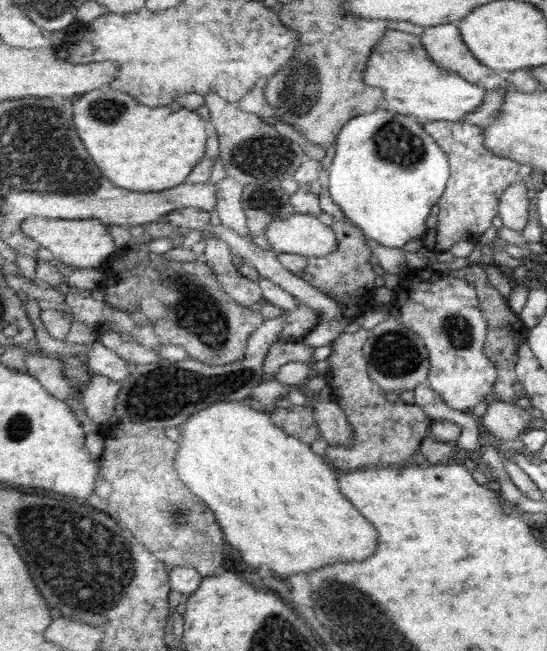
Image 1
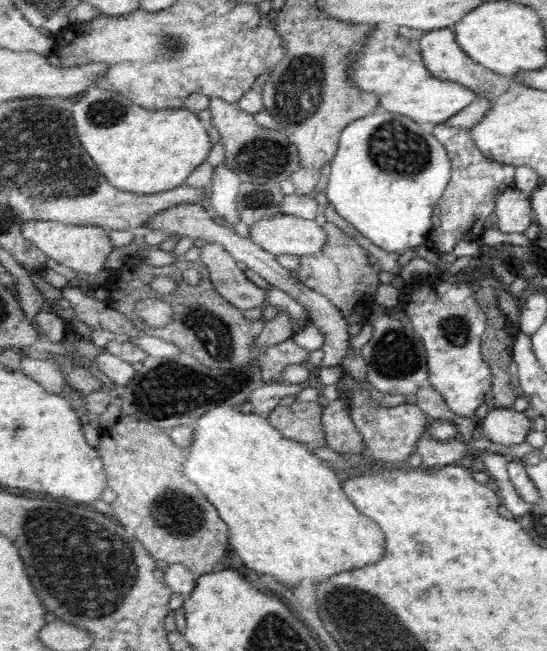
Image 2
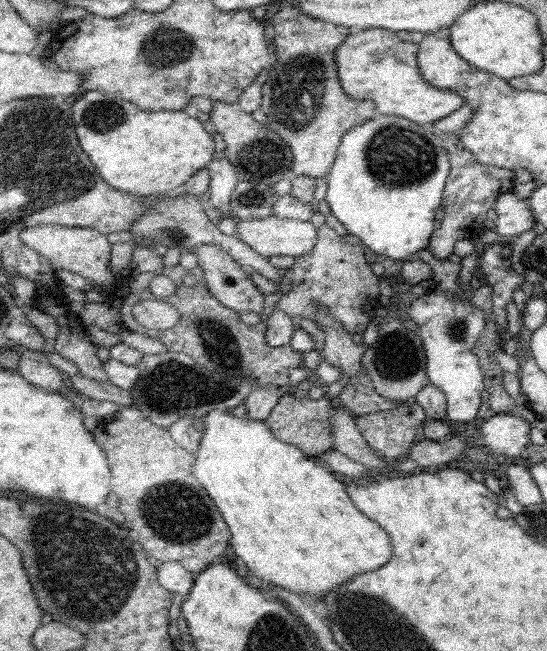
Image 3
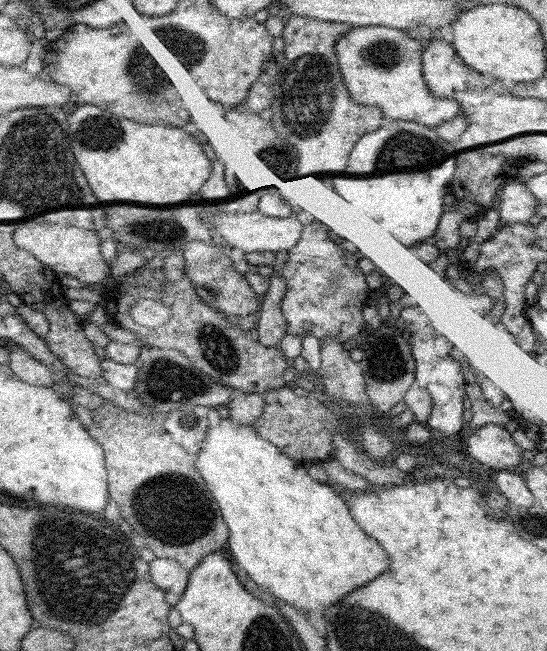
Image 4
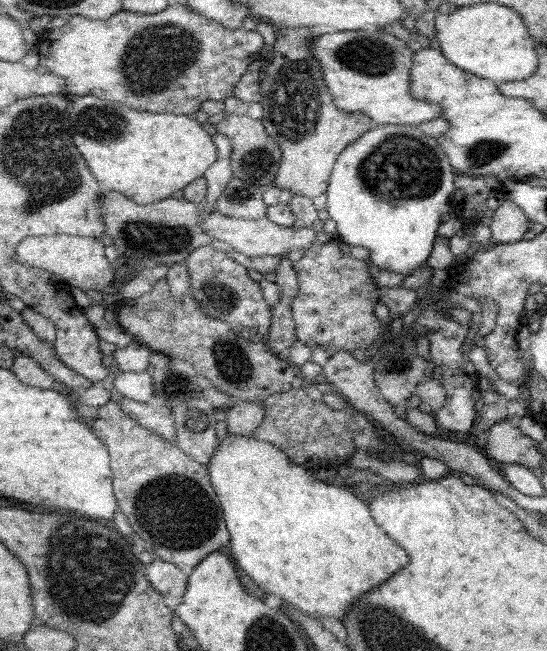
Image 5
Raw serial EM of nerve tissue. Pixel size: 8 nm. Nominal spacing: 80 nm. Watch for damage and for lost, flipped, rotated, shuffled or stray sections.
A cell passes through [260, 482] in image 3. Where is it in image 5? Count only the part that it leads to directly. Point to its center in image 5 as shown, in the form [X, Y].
[317, 545]

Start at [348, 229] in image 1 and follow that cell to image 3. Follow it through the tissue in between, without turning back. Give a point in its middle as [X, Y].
[335, 273]

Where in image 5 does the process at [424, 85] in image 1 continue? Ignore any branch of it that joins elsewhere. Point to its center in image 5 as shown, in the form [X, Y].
[370, 72]

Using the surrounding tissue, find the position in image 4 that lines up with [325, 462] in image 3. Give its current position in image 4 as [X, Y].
[316, 465]

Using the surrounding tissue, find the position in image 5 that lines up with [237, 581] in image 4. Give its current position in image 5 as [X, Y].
[239, 583]

